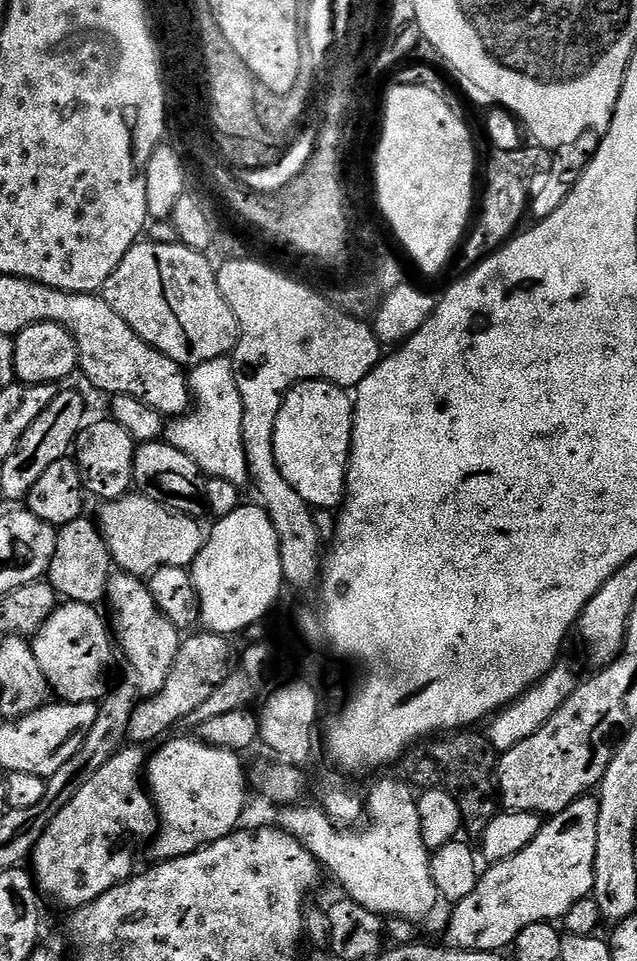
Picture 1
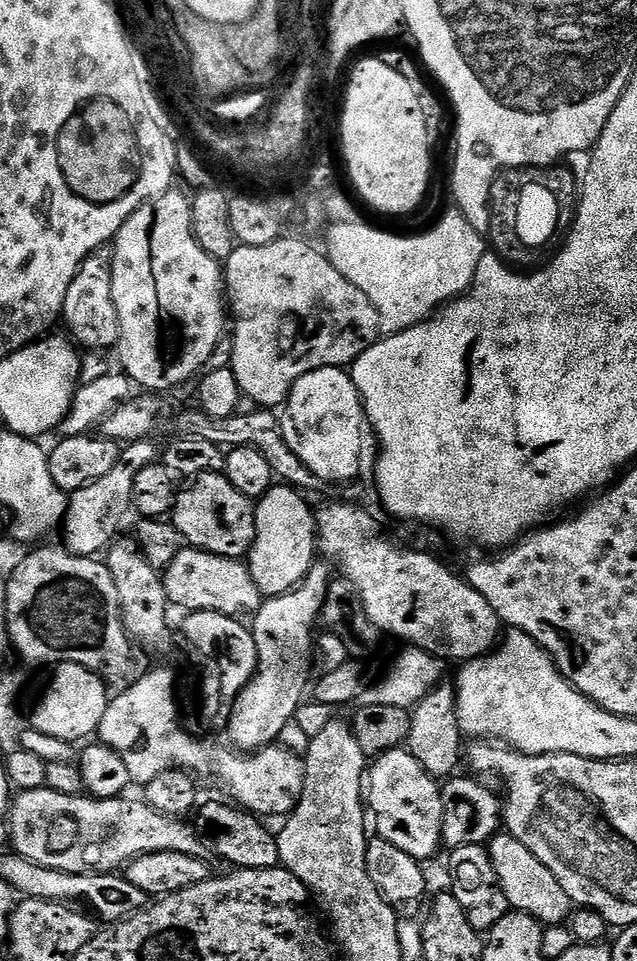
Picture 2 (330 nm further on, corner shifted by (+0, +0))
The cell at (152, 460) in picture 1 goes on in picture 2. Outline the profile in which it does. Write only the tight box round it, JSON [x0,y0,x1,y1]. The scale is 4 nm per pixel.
[170,471,256,560]

